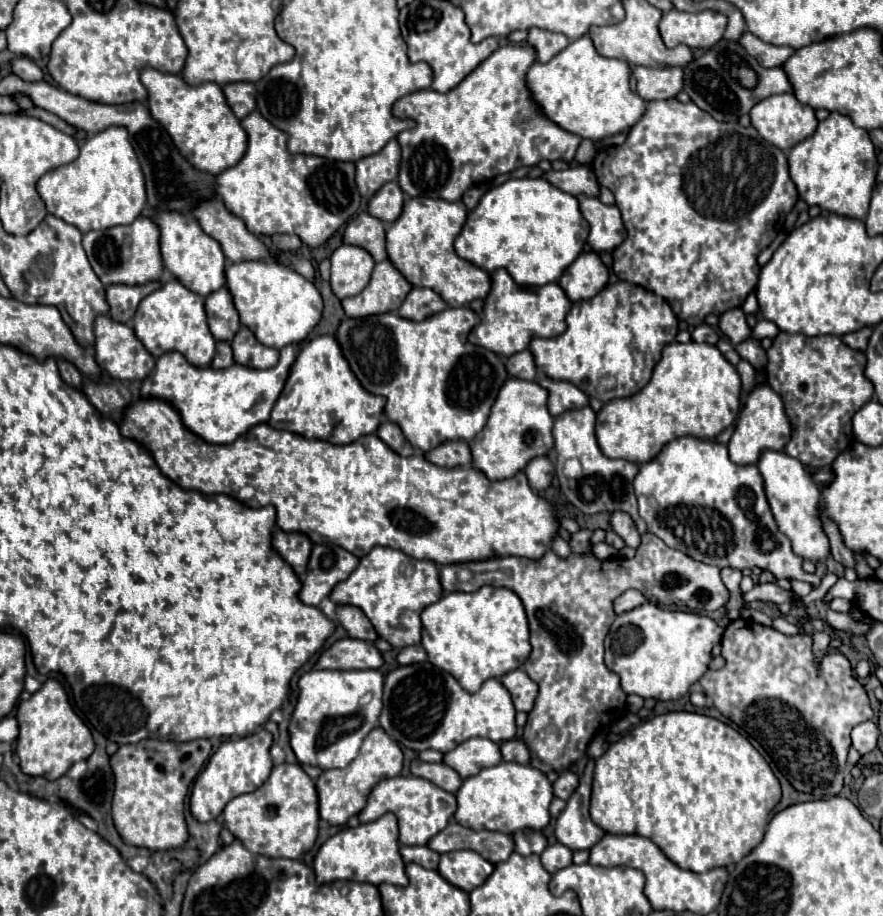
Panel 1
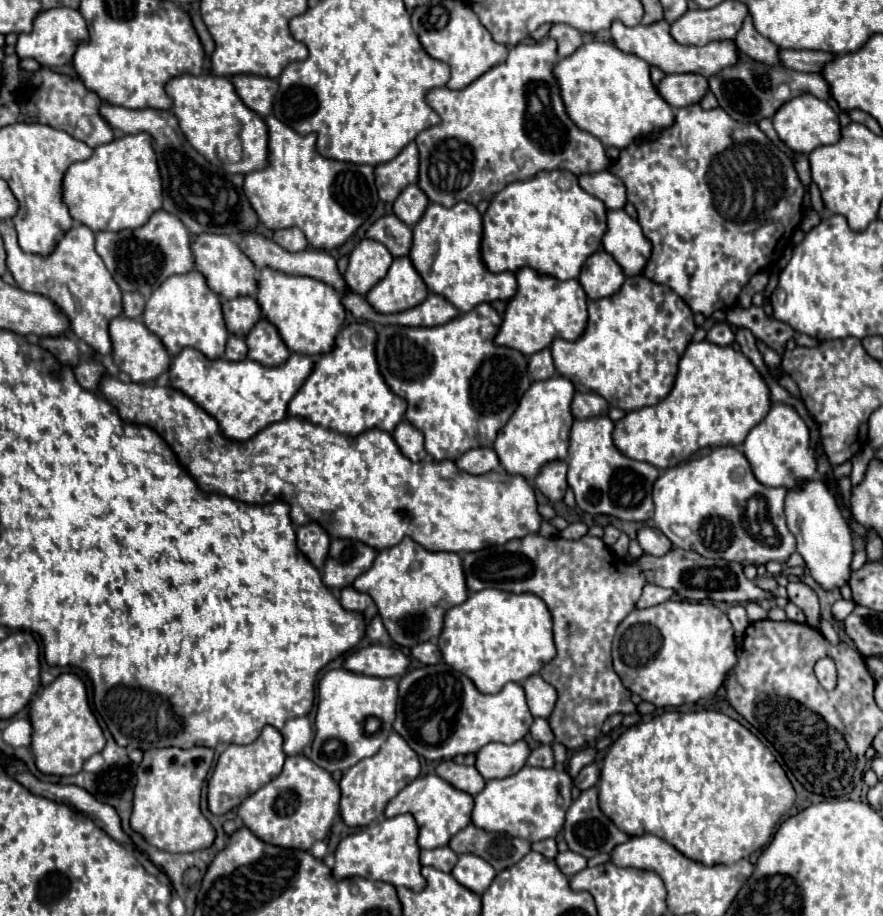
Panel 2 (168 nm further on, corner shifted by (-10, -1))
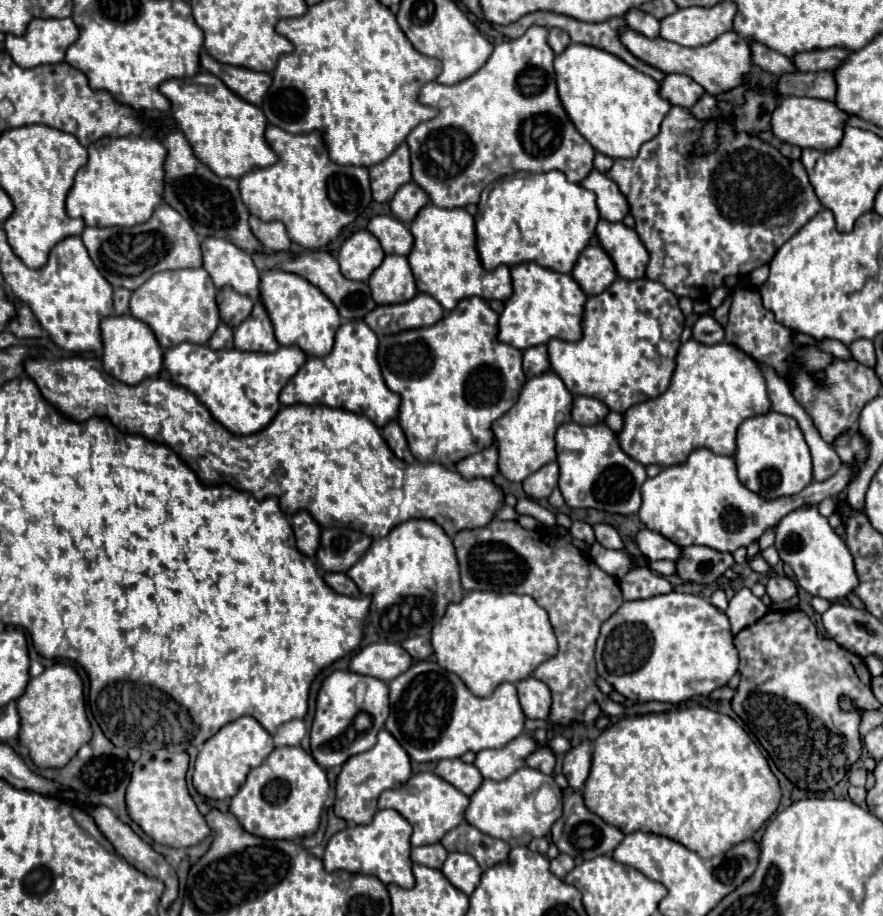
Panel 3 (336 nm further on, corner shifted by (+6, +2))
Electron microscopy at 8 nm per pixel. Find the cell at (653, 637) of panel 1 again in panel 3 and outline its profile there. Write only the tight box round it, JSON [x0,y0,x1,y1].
[596,593,738,703]

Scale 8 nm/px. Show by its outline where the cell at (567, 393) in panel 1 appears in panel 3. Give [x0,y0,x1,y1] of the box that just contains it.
[572,397,610,425]

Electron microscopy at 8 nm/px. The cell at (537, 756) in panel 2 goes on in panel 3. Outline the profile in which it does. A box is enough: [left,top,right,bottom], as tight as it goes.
[526,749,556,775]

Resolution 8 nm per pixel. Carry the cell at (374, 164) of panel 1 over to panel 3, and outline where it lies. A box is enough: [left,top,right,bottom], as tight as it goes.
[370,143,412,203]

